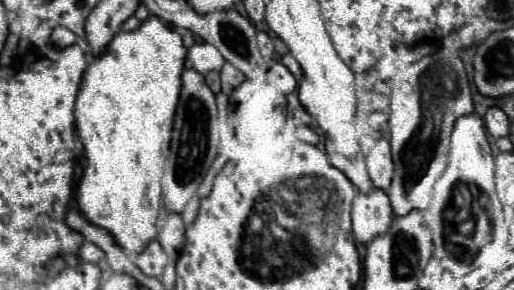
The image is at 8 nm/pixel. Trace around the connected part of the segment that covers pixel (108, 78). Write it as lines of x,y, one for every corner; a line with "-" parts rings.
156,16
146,20
134,32
118,32
108,52
94,58
84,74
76,98
76,128
84,144
84,174
77,183
75,200
86,220
110,232
114,242
130,254
140,254
148,242
156,240
158,214
162,208
162,170
172,145
174,112
180,96
180,72
184,68
186,48
178,32
170,30

